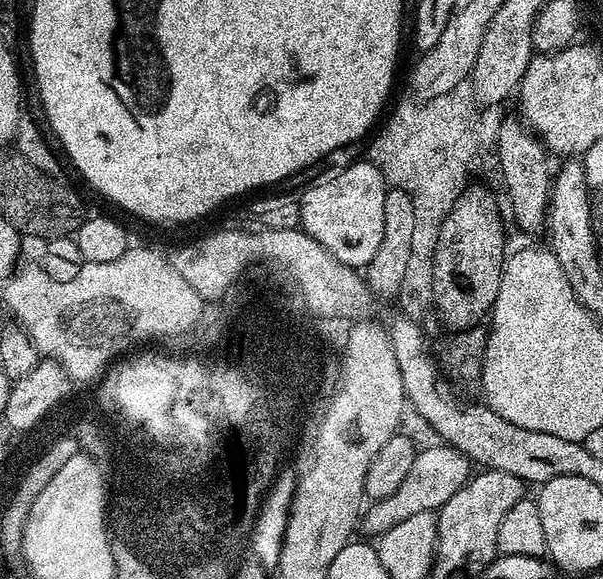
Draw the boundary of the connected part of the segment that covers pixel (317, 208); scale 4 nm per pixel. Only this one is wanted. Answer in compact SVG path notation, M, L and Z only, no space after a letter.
M369 159L358 161L335 175L331 181L322 181L302 193L300 200L300 228L312 235L340 263L361 270L370 264L372 255L380 251L384 239L384 199L388 182L377 165Z

